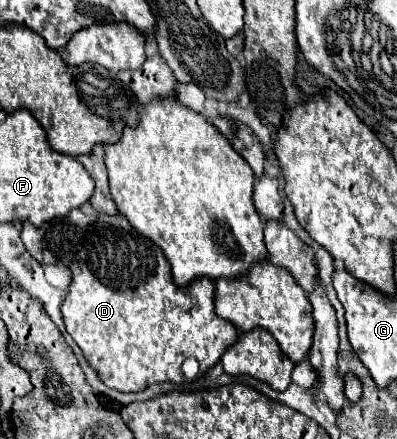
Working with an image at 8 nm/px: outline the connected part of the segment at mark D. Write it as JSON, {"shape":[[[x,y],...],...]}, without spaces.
{"shape":[[[96,215],[96,219],[92,221],[92,225],[88,227],[88,237],[86,237],[86,243],[82,245],[82,249],[78,251],[78,255],[74,257],[74,263],[70,263],[70,271],[72,271],[72,283],[68,287],[68,293],[66,293],[66,299],[62,301],[62,317],[64,317],[64,325],[66,325],[66,331],[70,333],[70,337],[76,341],[76,345],[82,349],[82,353],[86,355],[86,361],[90,363],[90,367],[94,367],[94,371],[98,371],[98,377],[102,379],[104,385],[108,385],[110,389],[116,389],[116,391],[124,391],[124,393],[130,393],[130,391],[142,391],[146,389],[148,385],[154,385],[154,383],[162,383],[162,381],[172,381],[172,383],[184,383],[186,377],[182,375],[182,363],[184,359],[188,357],[194,357],[198,359],[200,363],[200,375],[204,375],[212,365],[216,365],[222,357],[222,353],[236,343],[238,339],[238,331],[236,327],[218,317],[216,311],[214,311],[214,281],[212,279],[206,279],[206,277],[198,277],[194,283],[186,285],[186,287],[178,287],[176,283],[172,283],[172,273],[170,273],[170,263],[166,261],[166,255],[162,253],[162,249],[158,245],[154,245],[150,239],[146,239],[144,235],[140,235],[124,215]]]}

